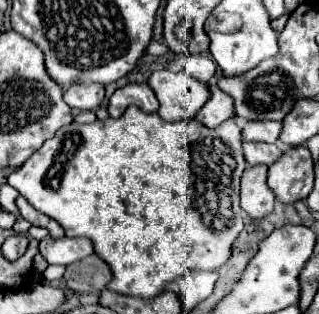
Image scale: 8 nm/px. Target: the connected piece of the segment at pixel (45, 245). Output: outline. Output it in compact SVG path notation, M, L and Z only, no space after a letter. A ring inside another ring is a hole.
M45 236L39 242L39 252L41 256L49 262L49 264L71 264L77 262L89 254L93 254L93 242L89 238L53 238L53 236Z

